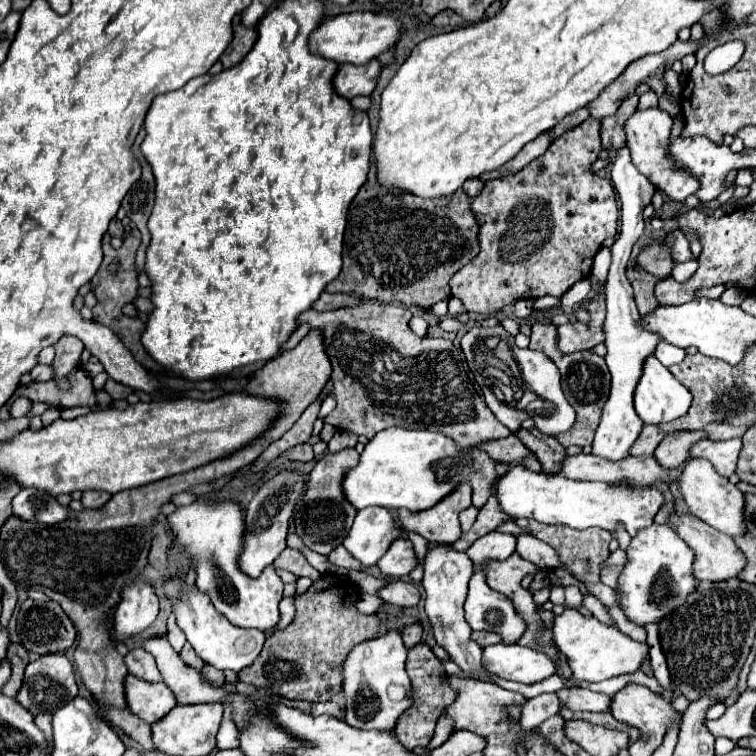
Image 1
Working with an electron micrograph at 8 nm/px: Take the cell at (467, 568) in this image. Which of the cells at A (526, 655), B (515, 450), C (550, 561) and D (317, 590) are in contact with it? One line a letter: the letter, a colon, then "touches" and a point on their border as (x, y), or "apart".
A: touches (482, 660)
B: apart
C: apart
D: apart

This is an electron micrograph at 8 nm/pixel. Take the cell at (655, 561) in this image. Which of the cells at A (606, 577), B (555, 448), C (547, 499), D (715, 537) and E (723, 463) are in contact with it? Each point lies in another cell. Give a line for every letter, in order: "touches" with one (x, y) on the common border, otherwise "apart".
A: touches (622, 570)
B: apart
C: touches (642, 528)
D: touches (689, 546)
E: apart

